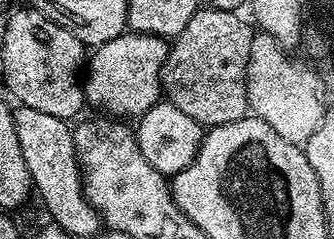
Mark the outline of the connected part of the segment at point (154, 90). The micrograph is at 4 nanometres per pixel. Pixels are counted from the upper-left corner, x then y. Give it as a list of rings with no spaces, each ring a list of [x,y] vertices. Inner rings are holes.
[[[130,31],[98,46],[87,63],[83,81],[84,100],[98,112],[113,117],[138,119],[161,99],[162,74],[167,61],[168,42],[147,33]]]

